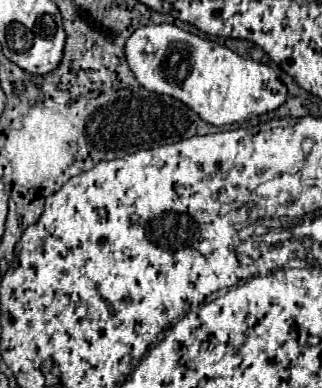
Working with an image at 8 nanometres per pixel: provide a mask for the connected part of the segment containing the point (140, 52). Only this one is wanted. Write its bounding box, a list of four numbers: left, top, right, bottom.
[124,24,286,126]

